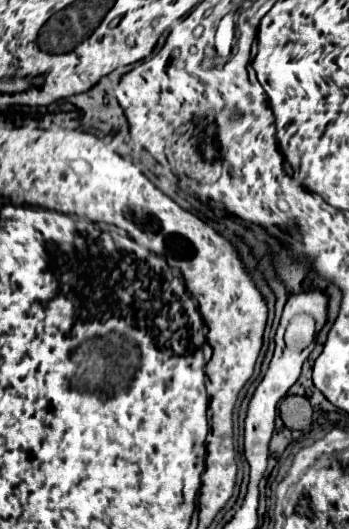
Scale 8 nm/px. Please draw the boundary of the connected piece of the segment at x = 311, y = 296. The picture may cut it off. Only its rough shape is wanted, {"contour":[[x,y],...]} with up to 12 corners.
{"contour":[[320,290],[290,294],[280,322],[306,312],[328,320],[328,296]]}

